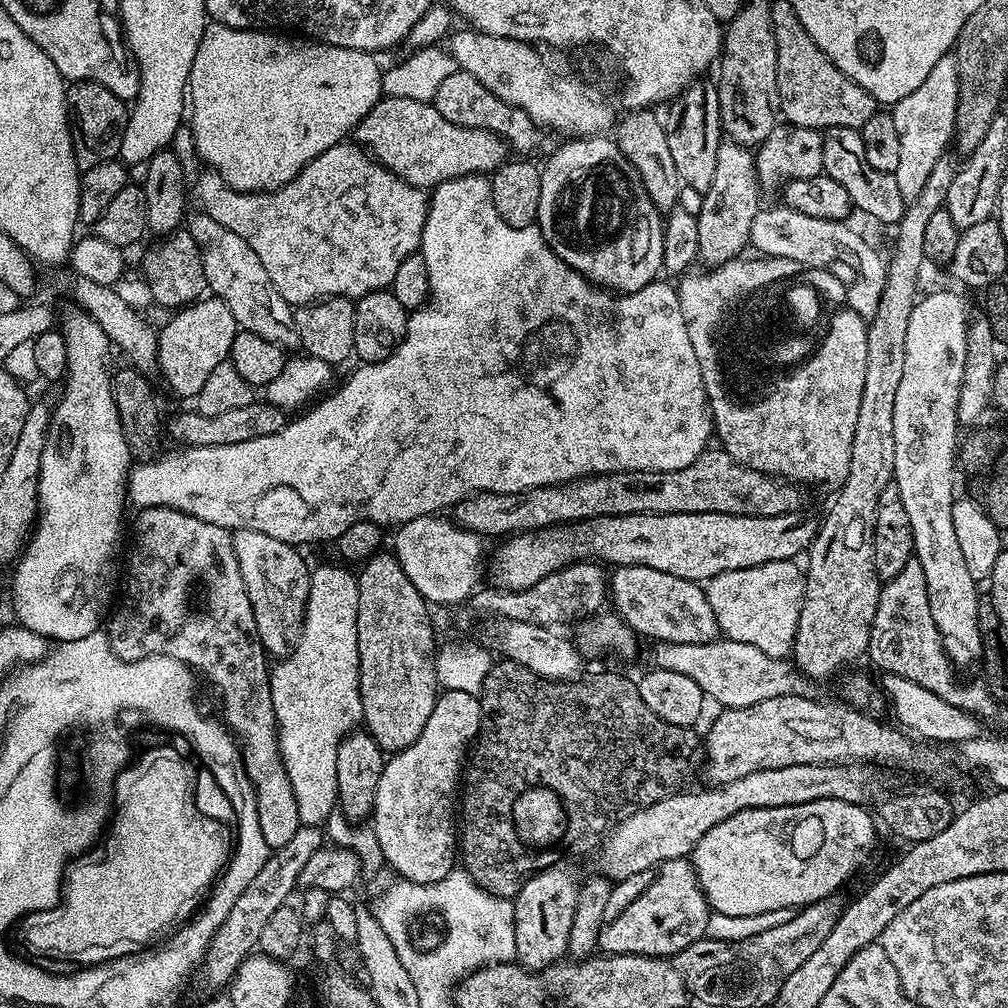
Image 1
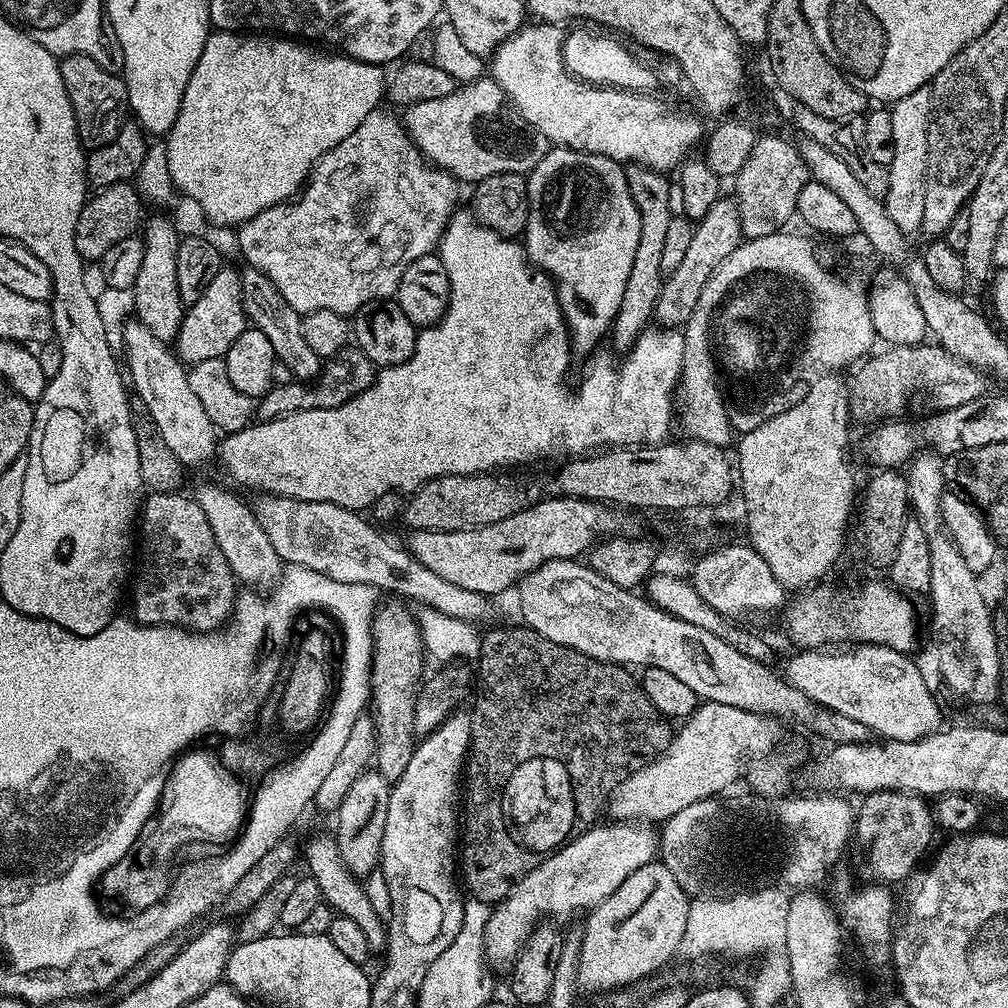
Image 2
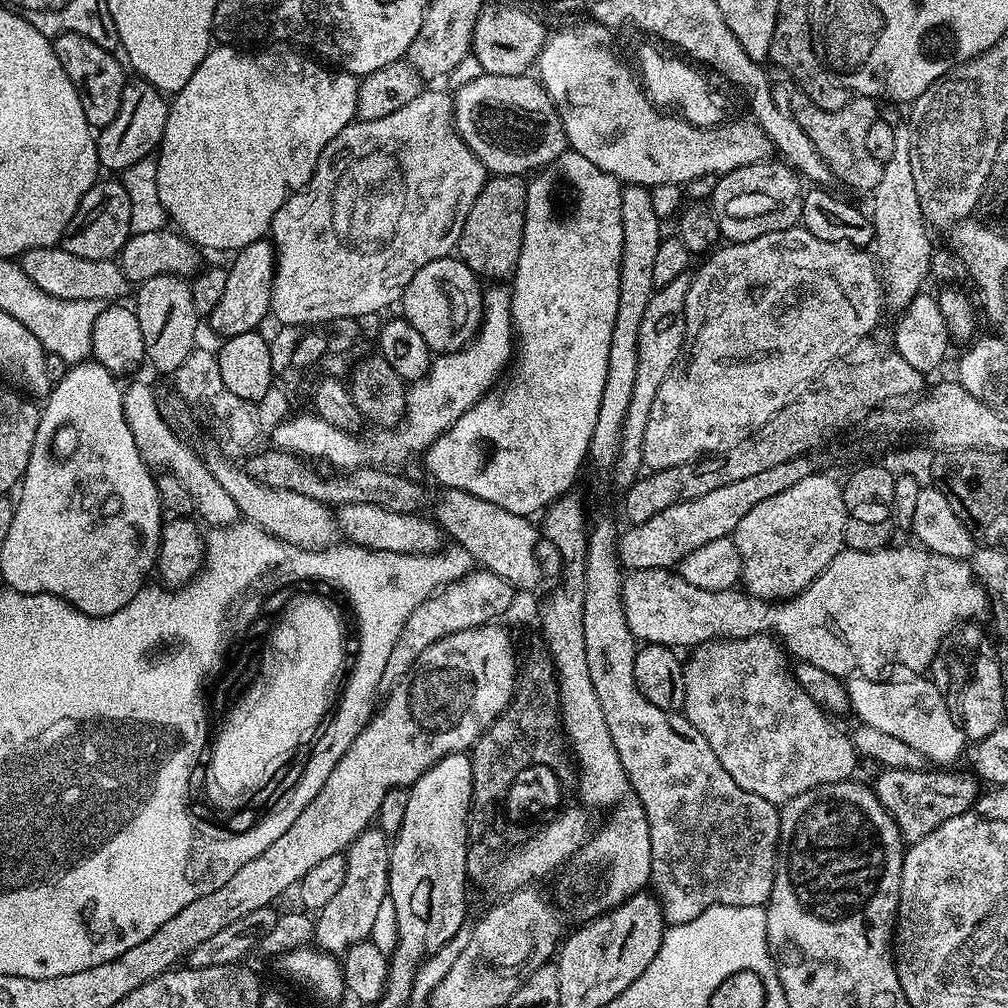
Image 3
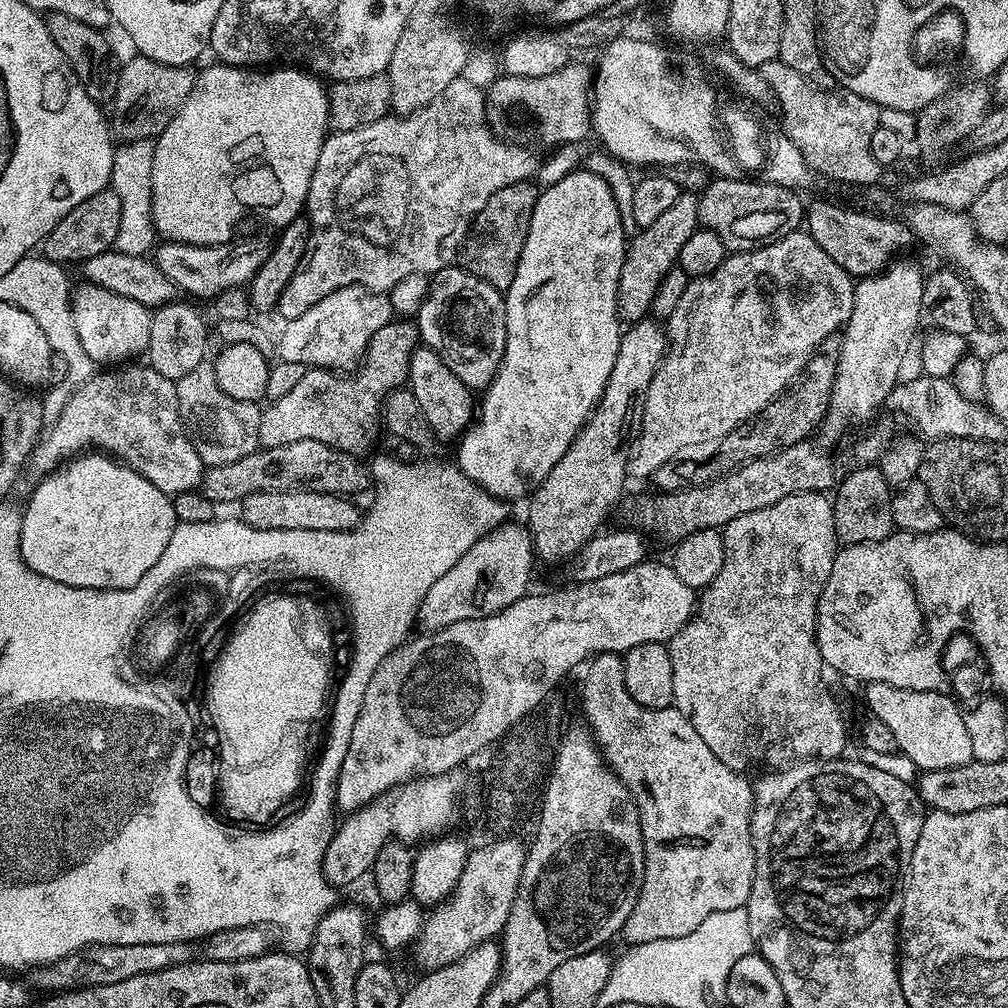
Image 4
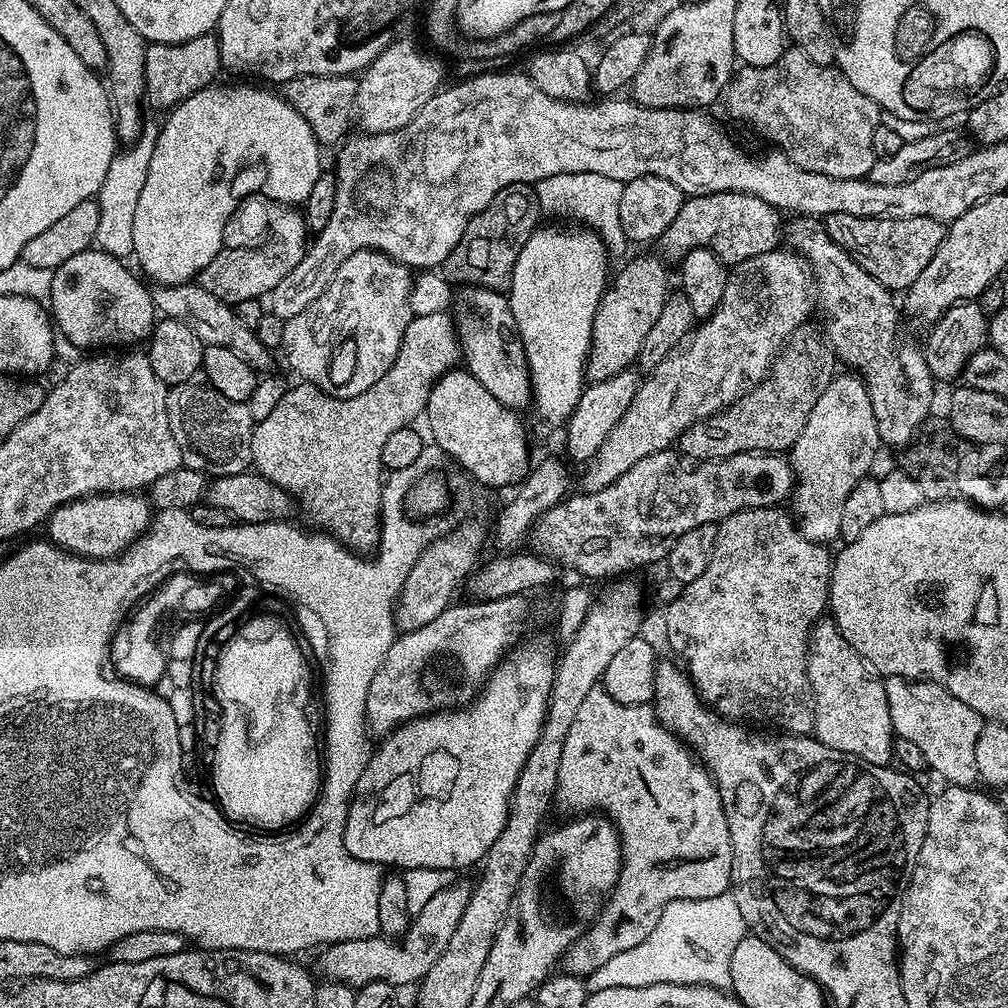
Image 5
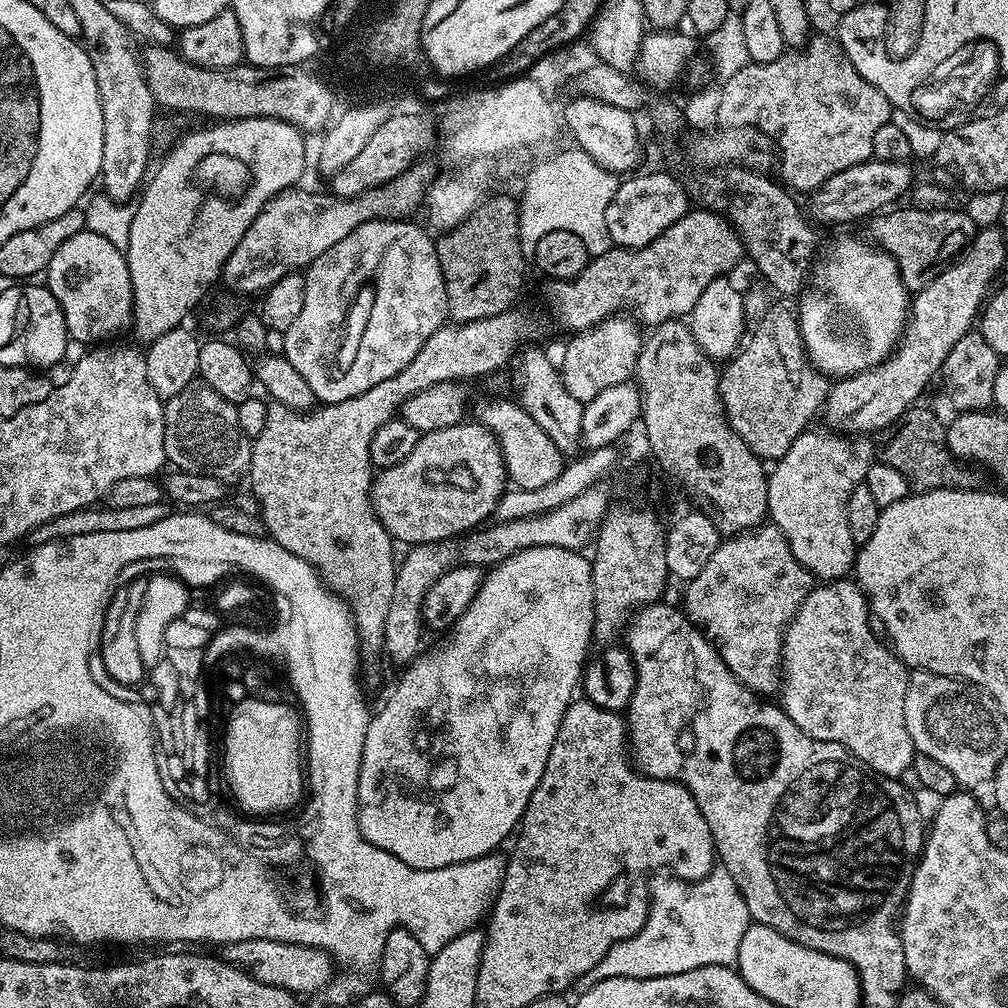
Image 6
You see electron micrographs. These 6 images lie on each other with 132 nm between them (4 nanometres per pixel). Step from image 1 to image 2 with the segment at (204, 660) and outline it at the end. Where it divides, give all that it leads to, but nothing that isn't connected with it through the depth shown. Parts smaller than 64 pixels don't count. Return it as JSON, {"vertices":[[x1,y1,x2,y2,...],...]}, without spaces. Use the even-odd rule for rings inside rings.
{"vertices":[[183,491,175,492,154,492,145,495,142,500,142,511,138,516,138,552,140,548,140,581,136,584,136,593,132,596,132,608,135,619,142,624,167,624,177,628,186,628,189,632,214,632,229,623,232,615,232,607,236,604,238,595,238,581,235,574,230,570,230,562,226,562,222,549,214,538,214,530,210,522,206,522,206,514,202,514,202,506,191,496,183,496]]}

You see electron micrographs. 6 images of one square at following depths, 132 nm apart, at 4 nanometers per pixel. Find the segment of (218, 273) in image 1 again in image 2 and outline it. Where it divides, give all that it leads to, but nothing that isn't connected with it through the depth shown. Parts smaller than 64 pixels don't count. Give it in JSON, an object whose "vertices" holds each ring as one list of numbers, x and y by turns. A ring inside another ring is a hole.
{"vertices":[[247,267,241,271,240,285,243,288,243,308,245,317,260,329,270,341,276,359,290,370,293,379,311,382,320,374,323,367,322,358,314,353,302,335,301,315,282,298,272,282,260,271]]}

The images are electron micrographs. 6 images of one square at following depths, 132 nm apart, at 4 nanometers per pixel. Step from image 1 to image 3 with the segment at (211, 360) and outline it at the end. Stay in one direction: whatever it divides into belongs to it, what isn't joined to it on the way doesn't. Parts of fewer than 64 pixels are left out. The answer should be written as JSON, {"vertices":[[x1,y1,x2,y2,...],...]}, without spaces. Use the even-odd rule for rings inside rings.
{"vertices":[[271,239,255,240,239,249,227,265,226,287,218,306,214,306,210,323,220,338,257,331,272,311,272,283,276,277,276,249]]}

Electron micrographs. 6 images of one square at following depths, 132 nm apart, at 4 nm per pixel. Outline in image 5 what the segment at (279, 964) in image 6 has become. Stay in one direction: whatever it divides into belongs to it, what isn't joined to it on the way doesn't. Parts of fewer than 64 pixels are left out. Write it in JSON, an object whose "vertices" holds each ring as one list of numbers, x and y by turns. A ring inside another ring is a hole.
{"vertices":[[459,882,449,884,434,894,434,898,430,898,430,902,426,902,426,906,422,906,422,910,411,917,408,931,399,939,377,934,370,938,354,938,327,945,320,956,320,972,324,975,321,977,328,982,347,984,353,990,379,980,393,986,415,985,423,980,430,966,442,958,442,950,446,950,458,922,462,922,469,893,469,885]]}

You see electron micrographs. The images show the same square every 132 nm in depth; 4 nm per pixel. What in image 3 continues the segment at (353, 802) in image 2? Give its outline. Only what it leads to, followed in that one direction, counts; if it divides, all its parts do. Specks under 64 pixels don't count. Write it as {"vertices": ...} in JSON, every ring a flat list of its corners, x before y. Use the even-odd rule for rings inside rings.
{"vertices":[[368,826,346,849,346,878,338,894,326,902,314,916,316,921,315,947,321,950,347,950,369,939,374,926,381,919,380,903,388,900,388,850,390,840,379,827]]}

